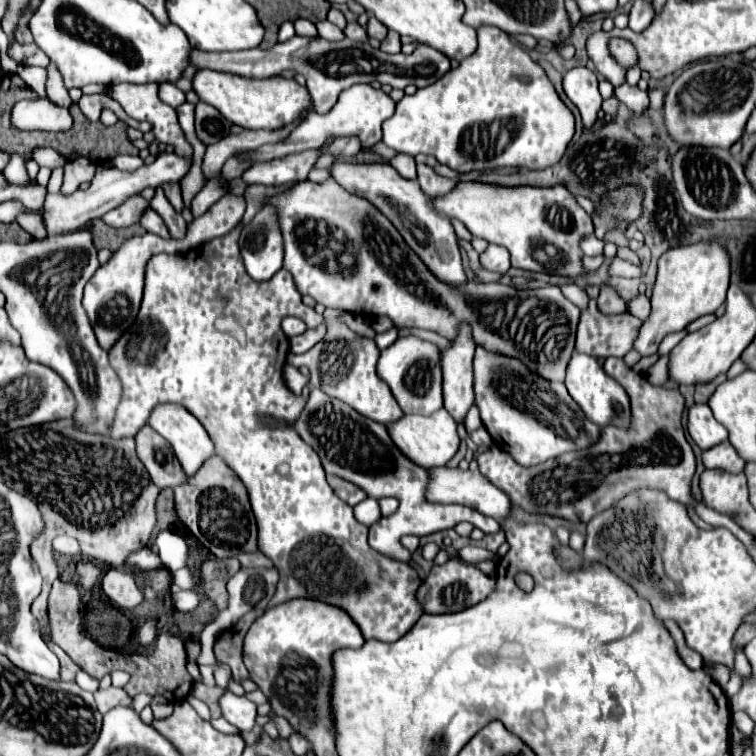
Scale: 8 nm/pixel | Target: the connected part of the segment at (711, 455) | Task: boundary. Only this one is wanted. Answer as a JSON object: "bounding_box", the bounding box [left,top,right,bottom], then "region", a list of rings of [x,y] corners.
{"bounding_box":[701,441,745,473],"region":[[[723,441],[721,445],[703,451],[701,459],[703,459],[705,469],[721,469],[721,471],[729,471],[729,473],[741,473],[745,467],[745,461],[737,455],[737,451],[733,449],[733,445],[729,441]]]}

